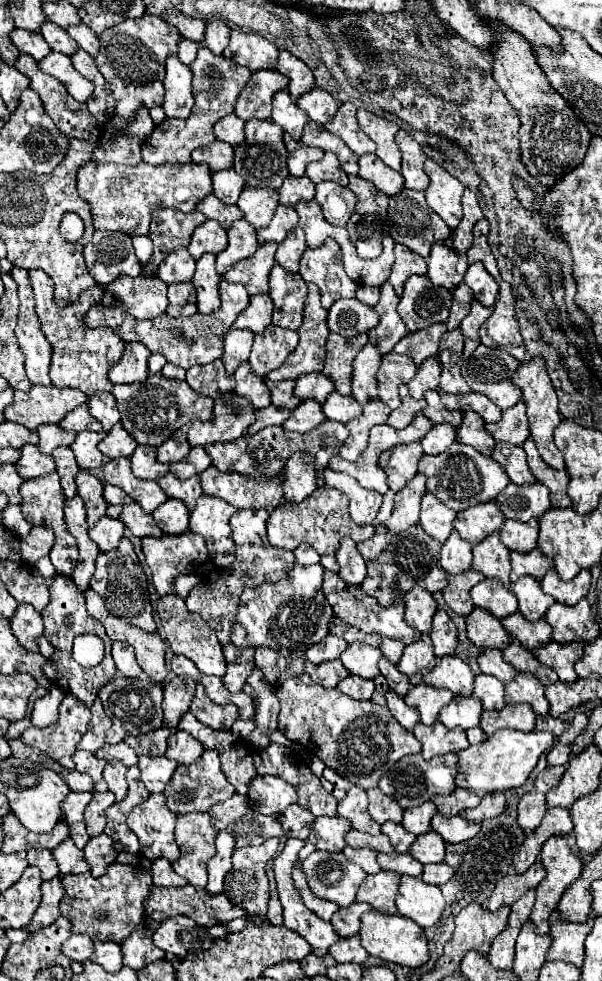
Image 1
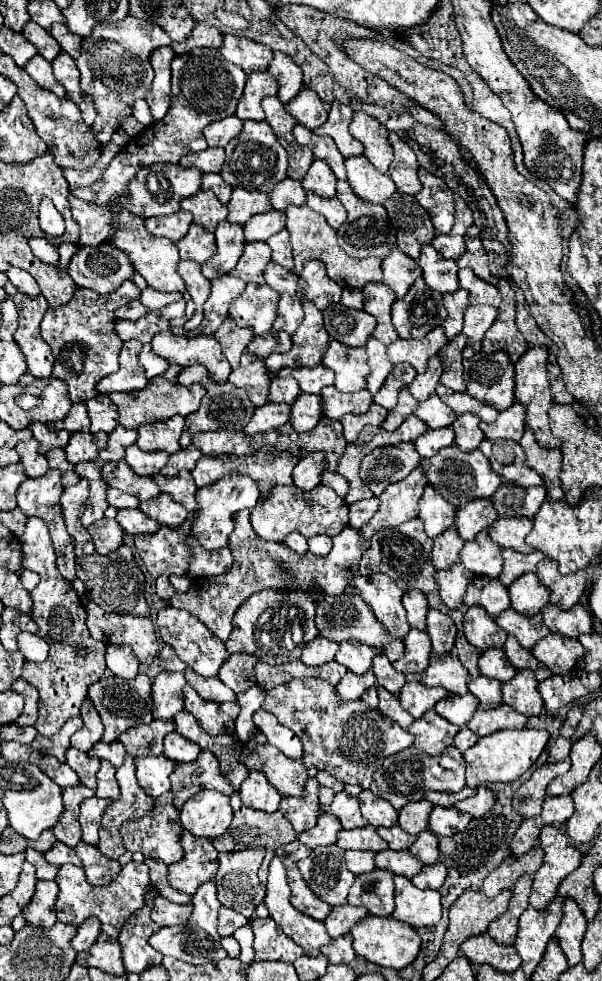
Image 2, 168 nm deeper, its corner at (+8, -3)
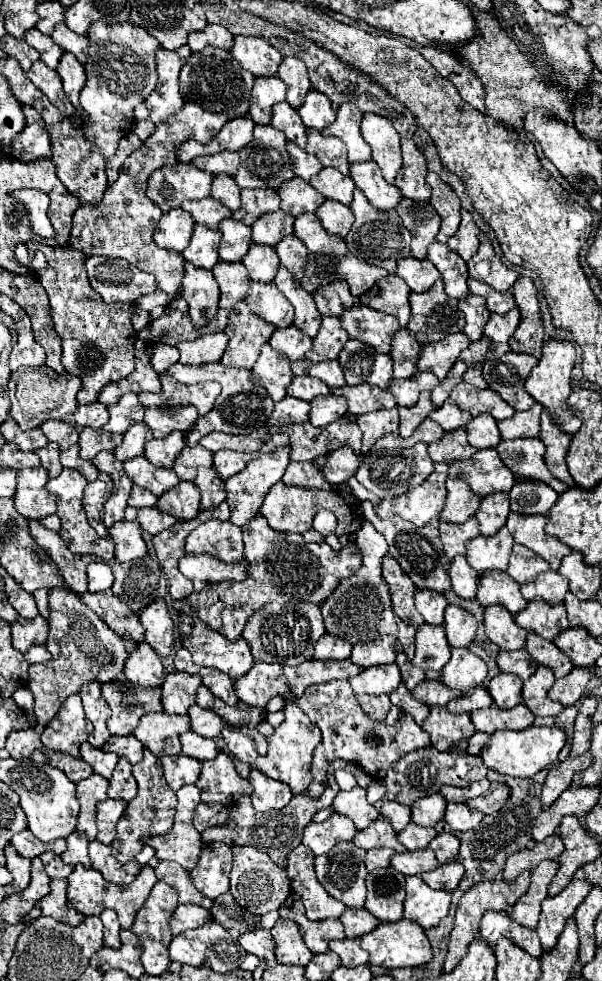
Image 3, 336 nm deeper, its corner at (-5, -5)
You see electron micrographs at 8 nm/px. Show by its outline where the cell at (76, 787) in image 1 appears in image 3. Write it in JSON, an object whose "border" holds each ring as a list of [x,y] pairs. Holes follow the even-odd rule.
{"border":[[[50,751],[50,753],[48,753],[46,763],[50,763],[50,765],[54,765],[54,767],[62,769],[62,771],[68,775],[68,779],[70,779],[70,781],[74,781],[74,783],[78,783],[78,781],[86,779],[86,777],[92,773],[92,769],[90,769],[90,765],[88,765],[86,761],[76,759],[76,757],[70,757],[70,755],[54,753],[54,751]]]}

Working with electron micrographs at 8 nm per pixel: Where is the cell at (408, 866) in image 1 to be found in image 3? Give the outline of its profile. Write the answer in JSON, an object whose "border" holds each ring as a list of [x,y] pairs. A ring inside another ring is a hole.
{"border":[[[420,849],[420,851],[406,851],[406,853],[396,853],[390,859],[390,865],[404,873],[404,875],[420,875],[424,871],[436,869],[440,863],[434,857],[432,849]]]}

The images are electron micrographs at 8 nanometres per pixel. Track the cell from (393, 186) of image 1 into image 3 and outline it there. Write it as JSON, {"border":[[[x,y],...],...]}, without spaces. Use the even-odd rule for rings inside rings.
{"border":[[[374,161],[350,165],[350,177],[354,185],[368,197],[370,205],[378,207],[380,211],[394,209],[402,199],[402,195],[398,193],[398,187],[392,183],[386,183],[386,179],[382,177]]]}

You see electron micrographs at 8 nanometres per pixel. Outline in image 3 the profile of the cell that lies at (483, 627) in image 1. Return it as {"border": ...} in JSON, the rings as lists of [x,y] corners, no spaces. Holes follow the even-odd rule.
{"border":[[[492,605],[484,609],[484,627],[488,639],[504,651],[522,649],[526,643],[528,631],[518,627],[514,615],[510,615],[502,605]]]}

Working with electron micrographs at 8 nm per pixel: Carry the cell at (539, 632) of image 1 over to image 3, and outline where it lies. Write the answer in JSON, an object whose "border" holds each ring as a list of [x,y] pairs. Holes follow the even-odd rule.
{"border":[[[544,599],[530,601],[526,605],[526,609],[516,613],[516,623],[518,623],[518,627],[522,627],[526,631],[534,631],[536,635],[550,639],[550,641],[558,633],[562,633],[564,629],[570,627],[564,605],[550,605]]]}

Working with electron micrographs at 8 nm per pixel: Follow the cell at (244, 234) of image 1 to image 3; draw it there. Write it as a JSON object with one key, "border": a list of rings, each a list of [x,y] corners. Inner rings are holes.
{"border":[[[228,217],[220,223],[218,229],[222,233],[222,241],[220,241],[220,247],[218,247],[220,261],[226,261],[226,263],[242,261],[244,255],[248,253],[250,243],[252,243],[250,227]]]}

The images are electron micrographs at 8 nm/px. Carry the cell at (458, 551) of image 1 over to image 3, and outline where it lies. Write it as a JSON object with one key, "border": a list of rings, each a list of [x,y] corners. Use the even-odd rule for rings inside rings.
{"border":[[[472,517],[466,523],[448,523],[440,521],[440,539],[444,543],[444,551],[450,559],[456,555],[466,555],[466,541],[478,537],[478,519]]]}

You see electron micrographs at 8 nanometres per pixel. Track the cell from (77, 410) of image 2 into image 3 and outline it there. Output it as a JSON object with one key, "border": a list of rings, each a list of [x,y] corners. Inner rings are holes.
{"border":[[[90,403],[90,405],[78,405],[78,409],[66,417],[66,421],[74,421],[82,427],[102,427],[108,421],[108,411],[102,403]]]}

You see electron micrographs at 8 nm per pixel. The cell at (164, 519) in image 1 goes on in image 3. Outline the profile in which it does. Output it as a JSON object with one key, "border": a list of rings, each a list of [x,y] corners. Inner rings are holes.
{"border":[[[180,481],[158,499],[158,509],[176,519],[194,519],[200,511],[200,491],[192,481]]]}

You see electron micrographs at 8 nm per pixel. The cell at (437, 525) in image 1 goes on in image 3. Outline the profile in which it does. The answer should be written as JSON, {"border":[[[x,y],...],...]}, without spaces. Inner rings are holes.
{"border":[[[450,477],[446,481],[446,489],[448,489],[448,497],[440,513],[440,519],[446,519],[450,523],[464,523],[478,511],[482,497],[474,495],[474,491],[468,487],[464,477],[456,477],[456,479]]]}

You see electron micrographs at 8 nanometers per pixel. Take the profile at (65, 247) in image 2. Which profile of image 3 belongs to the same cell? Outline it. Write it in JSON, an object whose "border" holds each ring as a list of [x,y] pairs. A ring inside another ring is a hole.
{"border":[[[28,241],[28,253],[42,251],[48,265],[44,269],[32,269],[40,285],[50,297],[54,329],[62,339],[62,365],[68,373],[82,379],[82,389],[78,391],[78,403],[94,403],[104,385],[120,381],[134,371],[134,343],[138,339],[131,317],[132,303],[104,303],[102,297],[90,287],[84,261],[86,255],[70,251],[58,245],[48,245],[40,241]]]}

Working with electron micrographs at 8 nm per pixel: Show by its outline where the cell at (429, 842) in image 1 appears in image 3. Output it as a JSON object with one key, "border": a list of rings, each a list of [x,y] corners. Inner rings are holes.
{"border":[[[440,833],[432,839],[430,843],[430,849],[436,853],[436,859],[440,863],[448,863],[452,861],[456,855],[458,855],[458,849],[460,849],[460,841],[456,835],[452,833]]]}

